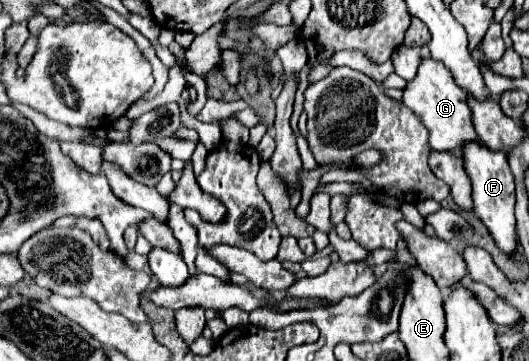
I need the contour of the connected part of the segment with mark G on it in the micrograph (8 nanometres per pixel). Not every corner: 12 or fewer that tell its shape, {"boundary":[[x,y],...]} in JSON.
{"boundary":[[424,58],[402,100],[438,152],[476,142],[468,94]]}

